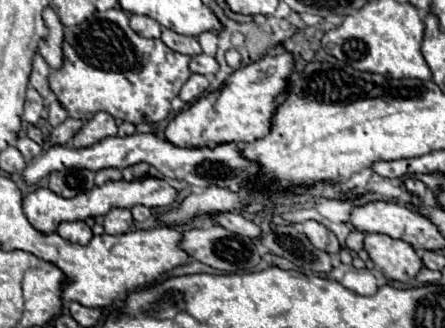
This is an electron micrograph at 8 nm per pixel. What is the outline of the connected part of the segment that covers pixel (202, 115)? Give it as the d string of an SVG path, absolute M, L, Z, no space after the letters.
M290 52L276 56L262 56L260 60L238 68L226 78L226 84L218 90L214 104L210 106L210 94L198 98L190 108L178 112L178 116L168 124L166 138L176 146L216 146L220 142L248 144L270 132L270 116L278 108L278 100L288 86L288 76L294 70L294 58Z

